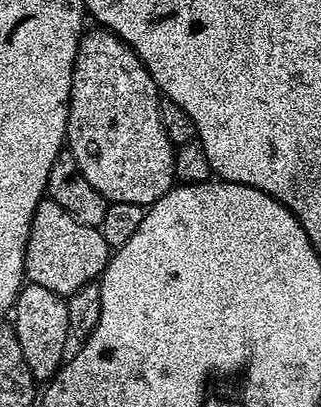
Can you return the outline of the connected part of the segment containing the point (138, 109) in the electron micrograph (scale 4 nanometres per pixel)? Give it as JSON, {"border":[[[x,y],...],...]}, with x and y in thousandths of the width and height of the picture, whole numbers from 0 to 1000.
{"border":[[[290,66],[255,88],[221,194],[215,236],[212,373],[234,381],[246,420],[271,430],[271,450],[327,482],[330,494],[433,499],[470,506],[545,452],[539,432],[542,356],[520,342],[520,322],[502,300],[502,248],[483,194],[458,165],[421,135],[421,125],[383,96],[336,71]]]}

